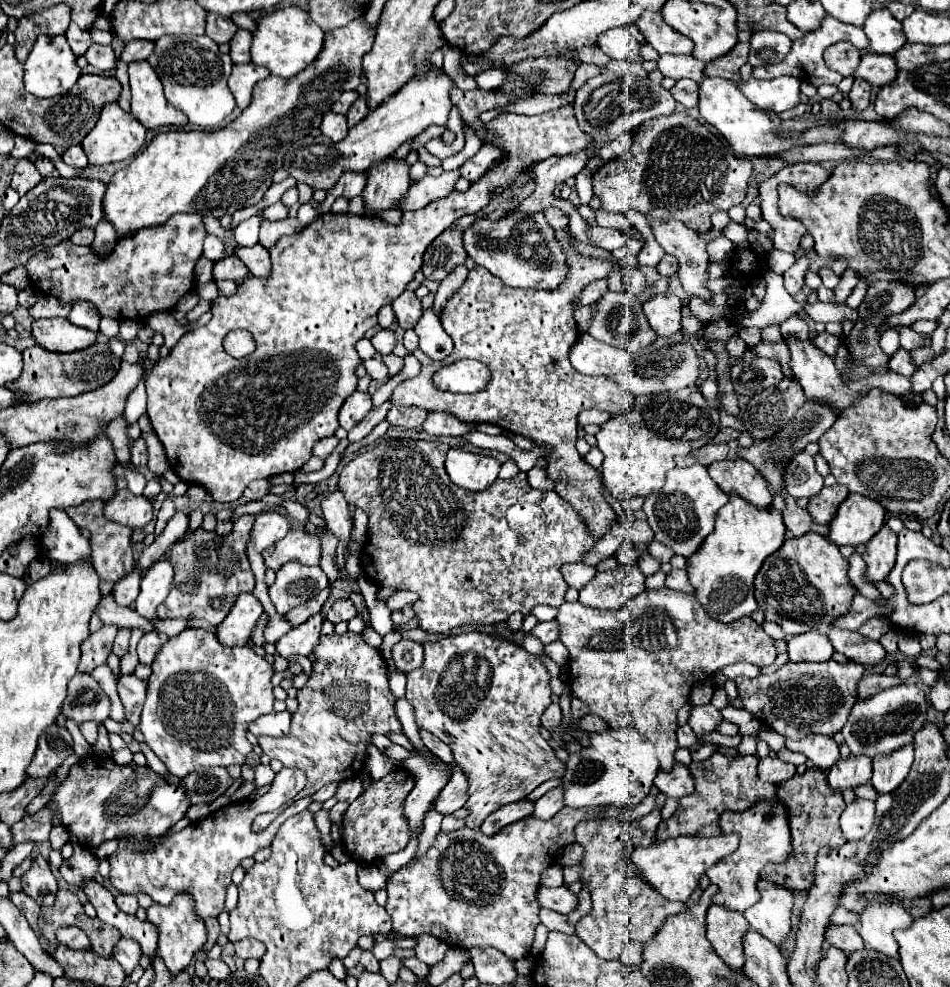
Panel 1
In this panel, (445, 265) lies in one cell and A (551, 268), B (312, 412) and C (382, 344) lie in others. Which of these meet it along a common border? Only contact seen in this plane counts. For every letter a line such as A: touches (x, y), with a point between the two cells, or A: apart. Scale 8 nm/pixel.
A: touches (463, 244)
B: touches (430, 243)
C: apart

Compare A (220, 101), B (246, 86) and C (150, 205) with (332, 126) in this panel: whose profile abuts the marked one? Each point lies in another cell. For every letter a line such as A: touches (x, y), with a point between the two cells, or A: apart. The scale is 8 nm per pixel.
A: apart
B: apart
C: touches (322, 117)

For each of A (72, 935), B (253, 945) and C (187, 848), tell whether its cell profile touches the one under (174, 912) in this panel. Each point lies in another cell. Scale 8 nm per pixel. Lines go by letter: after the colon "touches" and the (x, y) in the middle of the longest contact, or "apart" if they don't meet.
A: apart
B: apart
C: touches (191, 897)

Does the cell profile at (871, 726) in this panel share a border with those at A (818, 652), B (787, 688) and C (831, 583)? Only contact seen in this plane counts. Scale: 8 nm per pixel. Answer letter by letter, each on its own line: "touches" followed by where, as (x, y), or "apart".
A: apart
B: touches (848, 715)
C: apart

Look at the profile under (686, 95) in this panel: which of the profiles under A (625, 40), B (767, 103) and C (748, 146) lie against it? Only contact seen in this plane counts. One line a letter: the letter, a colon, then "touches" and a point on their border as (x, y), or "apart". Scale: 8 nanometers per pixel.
A: apart
B: apart
C: touches (698, 95)

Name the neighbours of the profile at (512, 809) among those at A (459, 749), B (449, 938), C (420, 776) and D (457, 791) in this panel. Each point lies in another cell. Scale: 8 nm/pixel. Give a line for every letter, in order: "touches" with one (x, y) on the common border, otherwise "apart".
A: touches (501, 806)
B: touches (503, 826)
C: apart
D: apart

